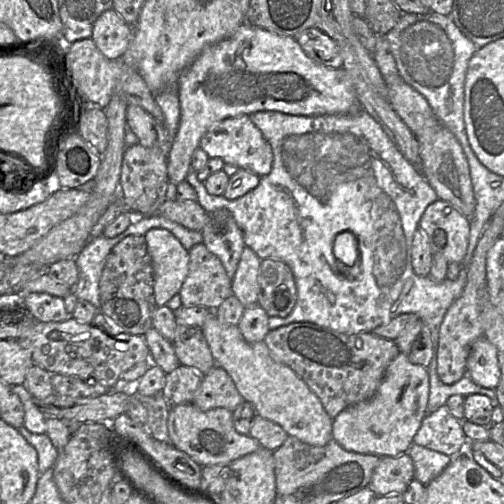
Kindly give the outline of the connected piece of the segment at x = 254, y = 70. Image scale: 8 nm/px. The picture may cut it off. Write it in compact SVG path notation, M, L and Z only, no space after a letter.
M248 22L241 24L236 31L228 38L217 43L211 44L203 49L203 51L194 59L186 71L182 72L177 80L177 94L180 103L180 121L176 134L172 138L172 147L168 154L167 173L170 182L178 184L186 180L186 176L190 169L192 155L194 151L200 147L200 140L203 135L216 123L238 115L251 114L258 111L279 111L292 115L325 115L347 113L360 108L360 102L357 97L355 88L344 68L330 68L318 63L310 58L301 48L296 39L292 36L277 34L275 32L257 27Z

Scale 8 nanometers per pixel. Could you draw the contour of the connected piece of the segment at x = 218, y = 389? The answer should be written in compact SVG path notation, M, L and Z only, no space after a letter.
M215 365L202 376L201 385L192 404L203 411L225 408L233 412L243 402L244 399L229 374Z

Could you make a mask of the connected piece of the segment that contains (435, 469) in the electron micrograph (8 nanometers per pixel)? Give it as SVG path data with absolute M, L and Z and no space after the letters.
M413 443L408 450L415 466L415 479L427 485L450 464L453 457Z

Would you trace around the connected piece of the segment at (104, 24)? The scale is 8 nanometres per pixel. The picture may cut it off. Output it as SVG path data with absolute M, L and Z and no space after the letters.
M112 8L94 22L91 39L108 59L121 59L133 37L133 27Z

